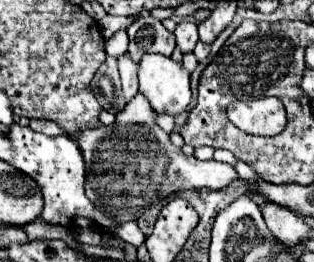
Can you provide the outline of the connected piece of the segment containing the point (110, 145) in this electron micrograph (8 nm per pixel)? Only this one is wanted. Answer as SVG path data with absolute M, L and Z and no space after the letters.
M135 95L125 109L115 115L115 129L97 127L73 135L85 159L85 193L105 217L117 223L137 221L145 209L155 207L171 193L197 187L223 189L239 179L237 171L227 163L213 159L199 161L185 155L169 141L169 135L155 125L153 115L149 101L145 101L143 95Z

